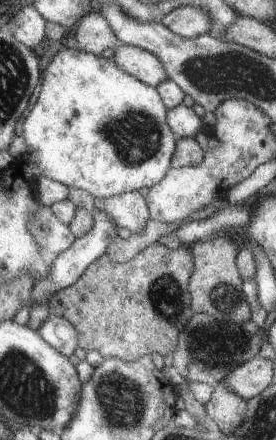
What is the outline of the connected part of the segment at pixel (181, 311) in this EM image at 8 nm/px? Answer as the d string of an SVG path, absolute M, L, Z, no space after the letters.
M154 242L136 257L125 263L116 263L107 254L94 261L83 275L69 287L51 296L48 310L51 316L67 318L77 330L79 345L84 350L95 350L104 358L115 358L126 362L137 361L140 357L160 353L163 357L173 355L179 331L193 317L190 277L194 275L194 258L185 245L178 249Z

